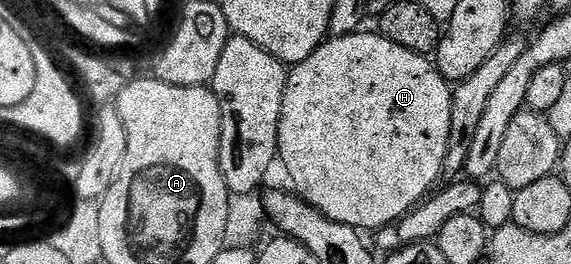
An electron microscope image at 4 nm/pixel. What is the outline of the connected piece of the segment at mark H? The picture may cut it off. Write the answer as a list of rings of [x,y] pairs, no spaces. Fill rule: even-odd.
[[[377,31],[323,41],[308,59],[289,70],[284,103],[280,103],[278,157],[294,184],[293,192],[328,219],[359,231],[395,224],[439,184],[438,176],[443,176],[452,127],[451,92],[451,82],[443,79],[429,56],[408,51]]]

